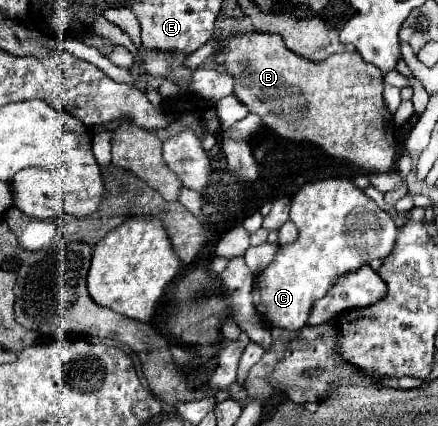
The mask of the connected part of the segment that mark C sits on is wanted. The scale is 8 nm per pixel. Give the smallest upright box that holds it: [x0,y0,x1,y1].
[254,179,398,329]

